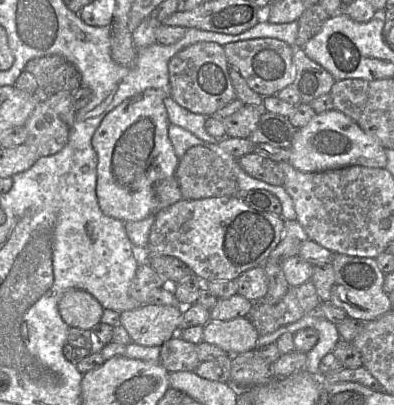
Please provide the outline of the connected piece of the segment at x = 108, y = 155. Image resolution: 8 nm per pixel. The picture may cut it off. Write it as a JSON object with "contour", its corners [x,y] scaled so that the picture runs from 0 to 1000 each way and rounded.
{"contour":[[[388,217],[317,244],[282,272],[236,331],[231,356],[246,378],[244,481],[264,531],[312,548],[353,546],[393,531],[396,457],[414,442],[444,435],[454,390],[429,343],[431,299],[414,244],[429,240]]]}

